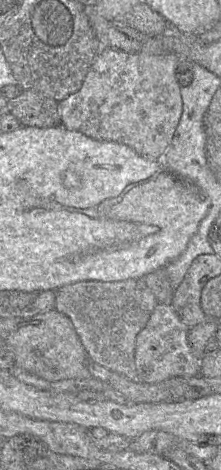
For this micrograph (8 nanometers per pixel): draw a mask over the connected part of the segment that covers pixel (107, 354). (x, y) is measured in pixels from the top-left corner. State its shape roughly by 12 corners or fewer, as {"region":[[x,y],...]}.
{"region":[[142,279],[55,293],[89,360],[134,382],[157,303]]}

